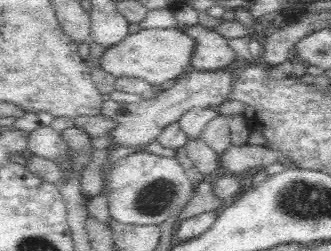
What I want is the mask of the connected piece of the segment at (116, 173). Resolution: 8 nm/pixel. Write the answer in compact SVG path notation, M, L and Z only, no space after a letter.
M135 152L120 158L111 167L107 189L109 216L120 223L160 225L188 201L190 191L192 182L177 157Z

